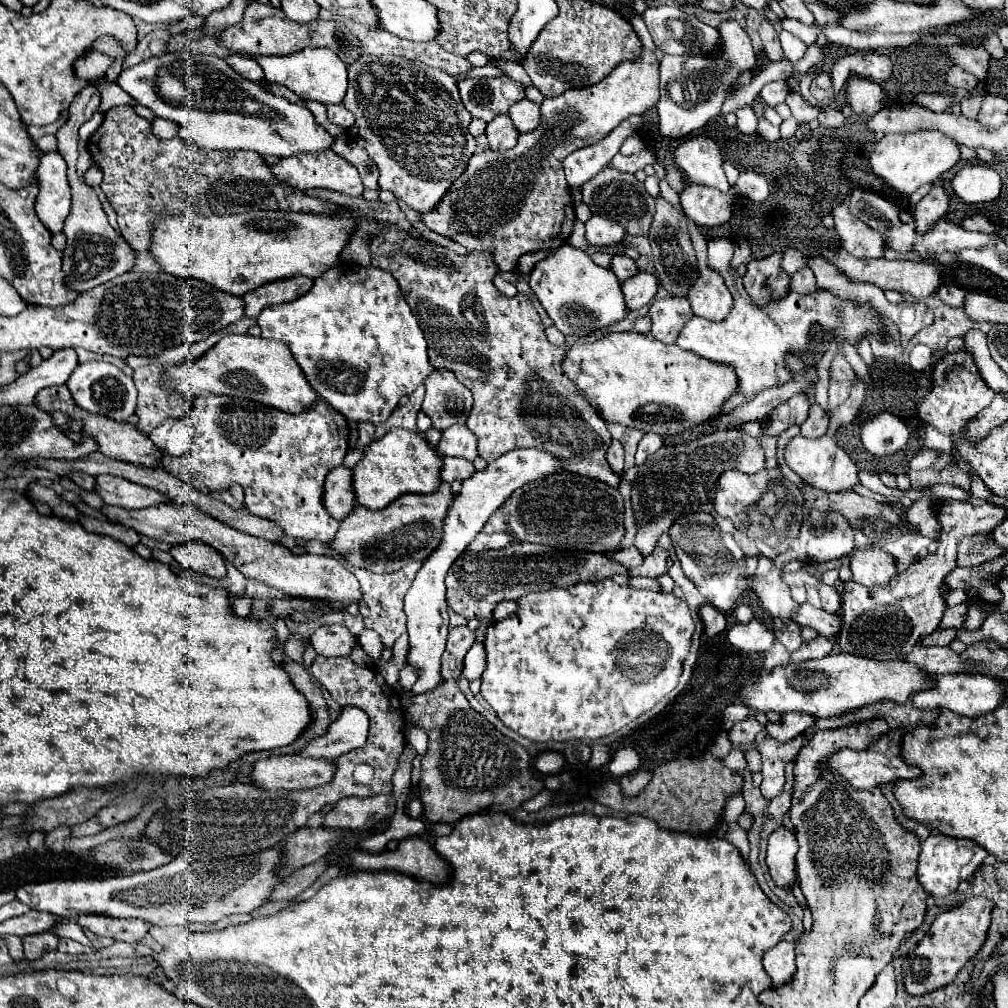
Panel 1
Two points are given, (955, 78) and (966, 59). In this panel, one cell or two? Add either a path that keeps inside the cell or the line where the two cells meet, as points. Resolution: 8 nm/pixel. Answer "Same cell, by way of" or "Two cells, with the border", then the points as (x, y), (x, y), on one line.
Two cells, with the border (951, 65), (959, 66), (963, 71), (973, 74), (979, 81)

